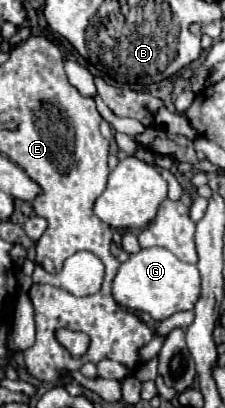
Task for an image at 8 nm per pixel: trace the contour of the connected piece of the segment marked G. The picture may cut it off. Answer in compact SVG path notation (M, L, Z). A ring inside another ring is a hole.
M144 248L120 264L112 282L112 298L120 306L132 312L148 312L160 322L180 310L194 308L200 298L200 272L194 264L180 262L166 248Z

